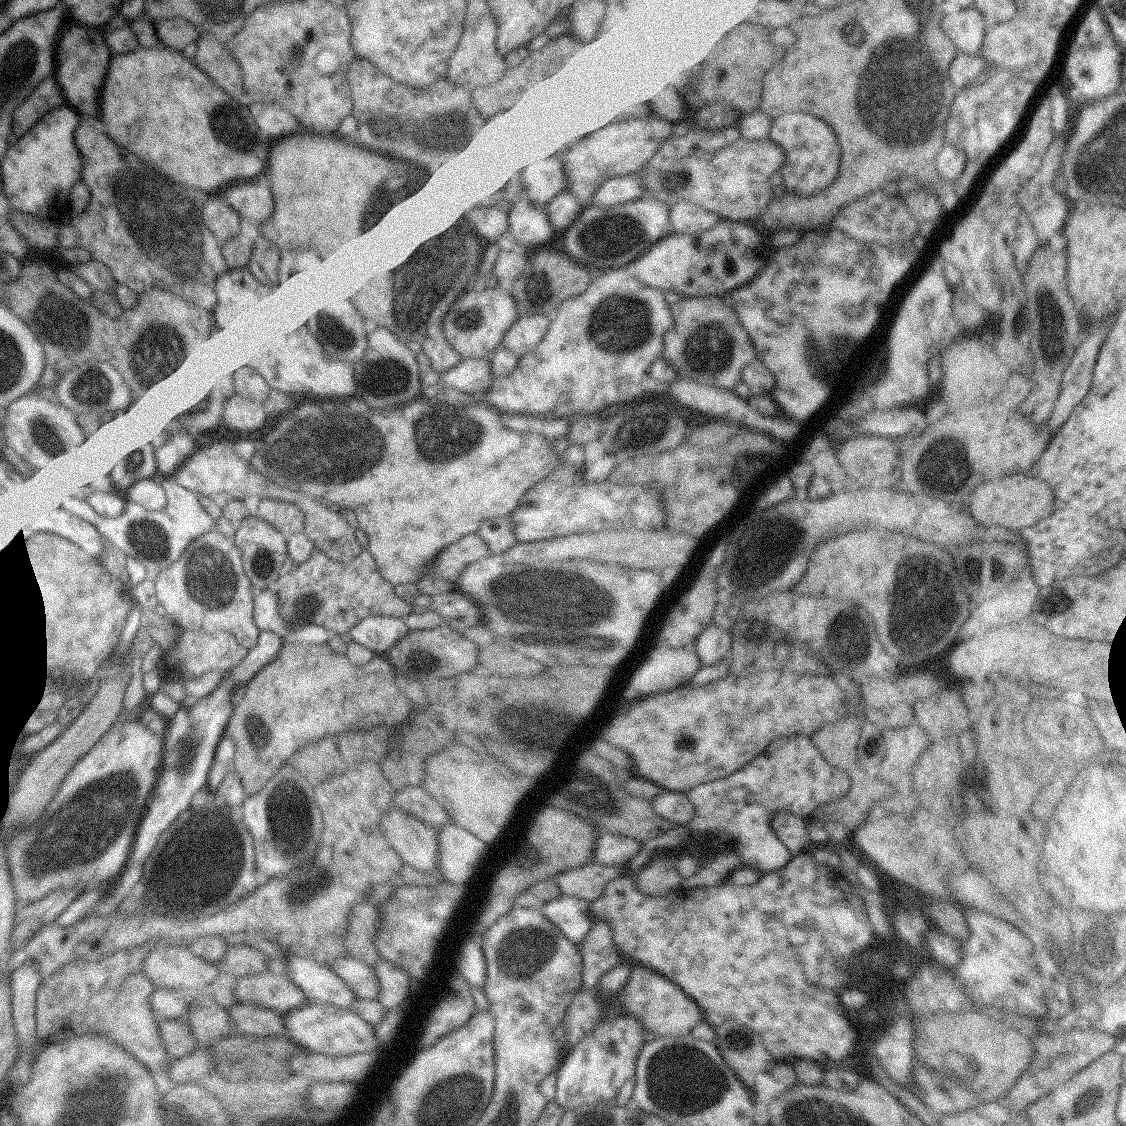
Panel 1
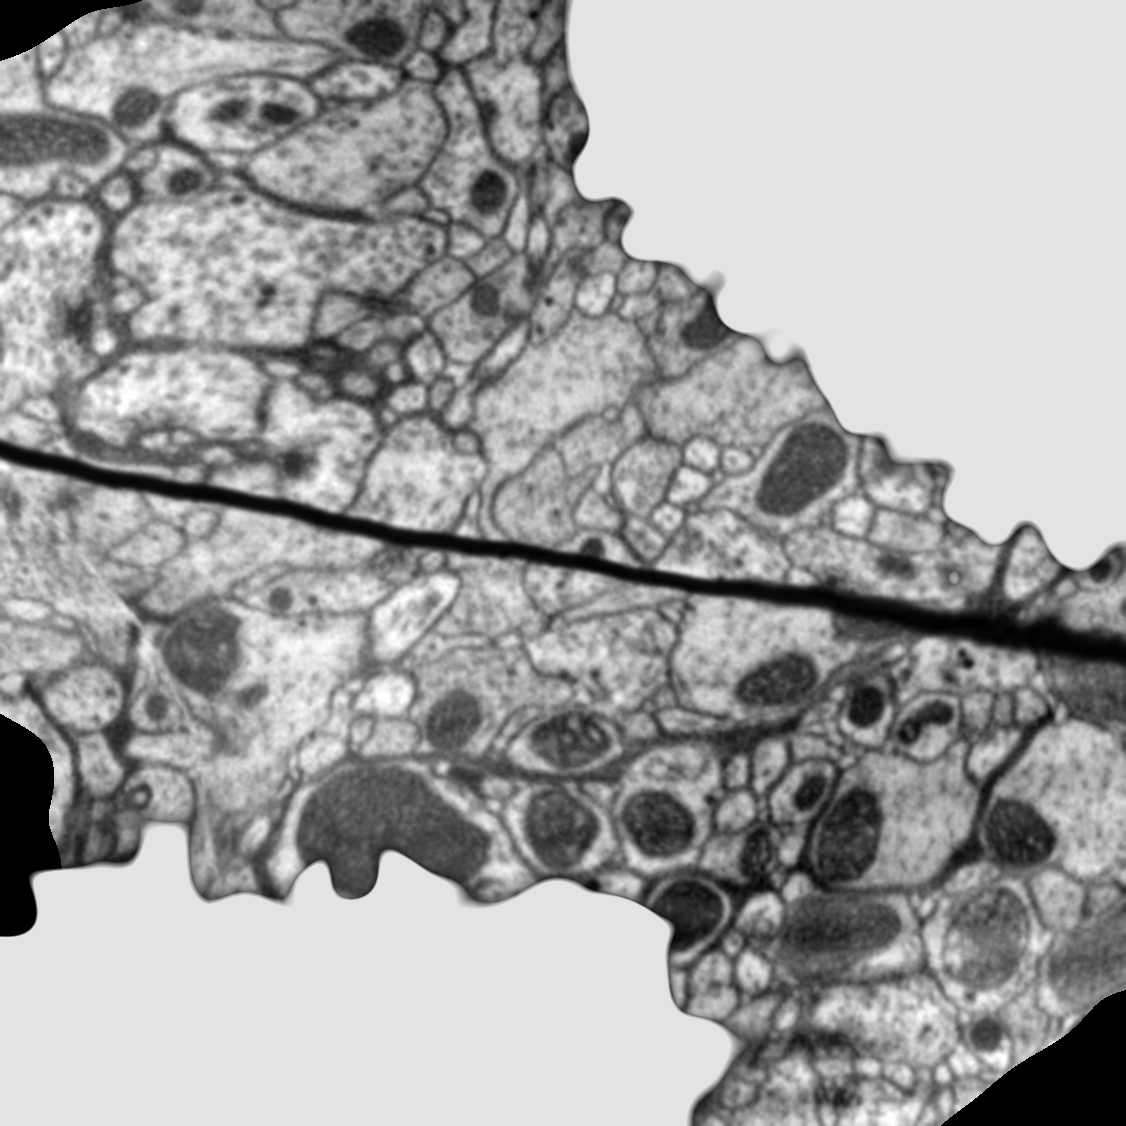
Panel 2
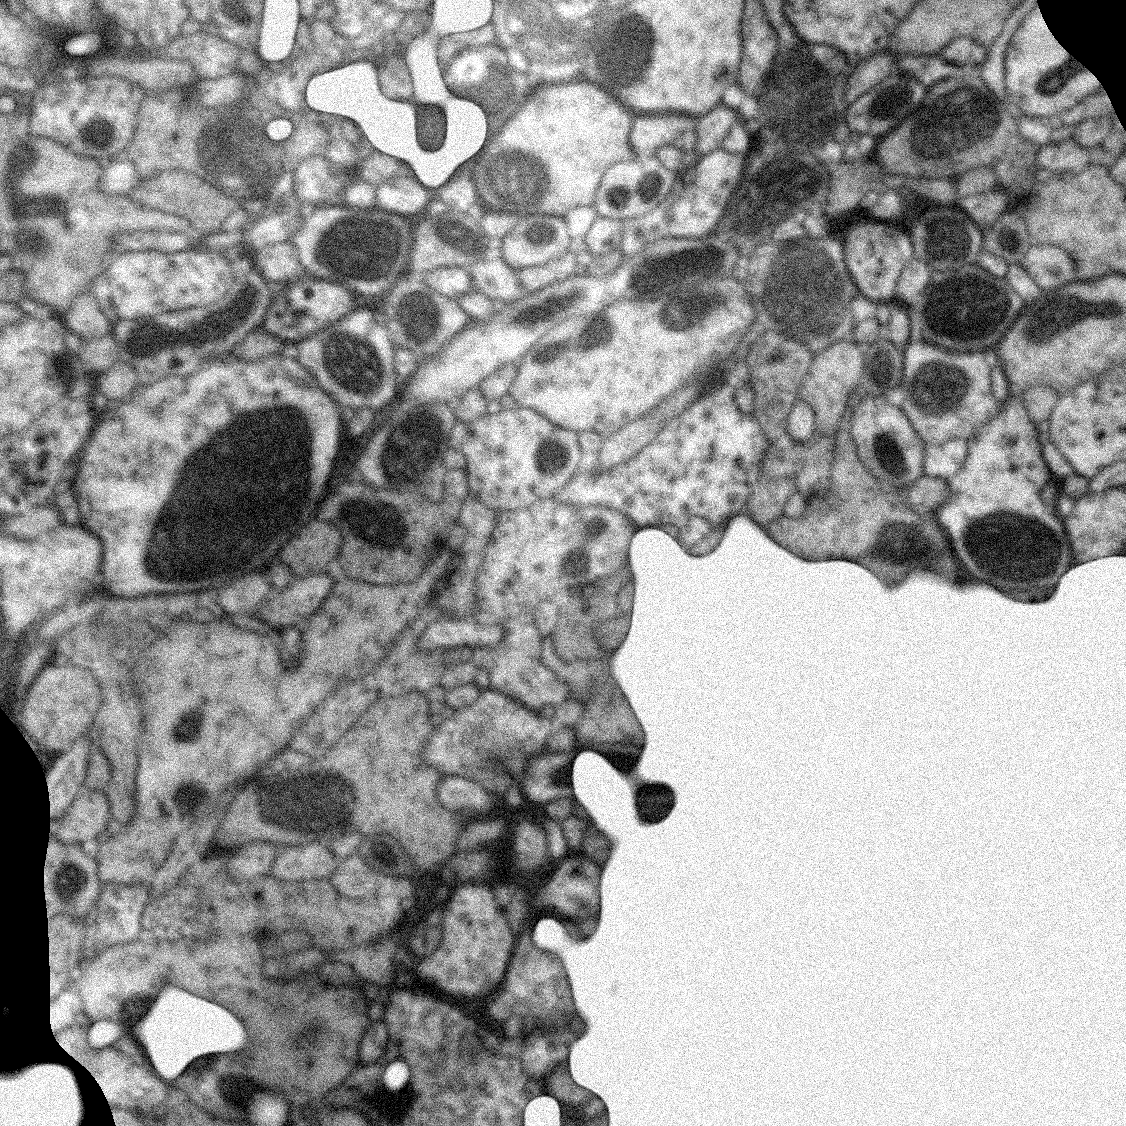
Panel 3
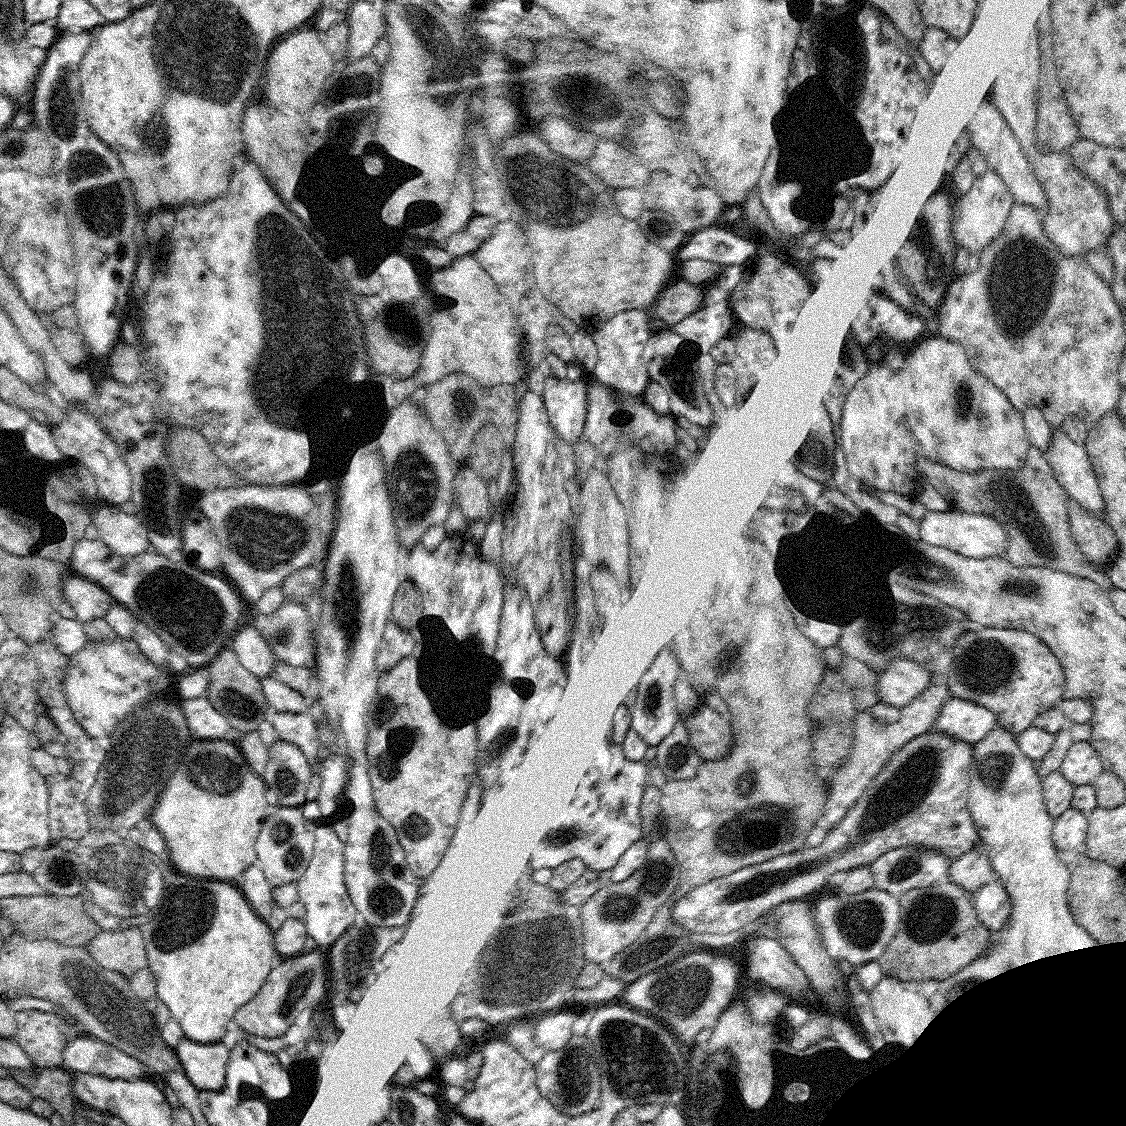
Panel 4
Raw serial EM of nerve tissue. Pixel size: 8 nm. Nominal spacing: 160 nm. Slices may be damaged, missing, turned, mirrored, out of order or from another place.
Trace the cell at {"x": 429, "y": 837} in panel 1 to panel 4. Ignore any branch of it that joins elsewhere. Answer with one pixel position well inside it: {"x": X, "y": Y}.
{"x": 904, "y": 681}

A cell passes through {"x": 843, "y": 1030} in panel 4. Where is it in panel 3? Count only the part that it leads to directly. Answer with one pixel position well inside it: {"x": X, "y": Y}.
{"x": 1125, "y": 474}

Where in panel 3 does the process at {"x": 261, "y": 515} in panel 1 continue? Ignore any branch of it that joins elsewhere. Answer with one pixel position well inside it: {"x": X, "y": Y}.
{"x": 833, "y": 374}

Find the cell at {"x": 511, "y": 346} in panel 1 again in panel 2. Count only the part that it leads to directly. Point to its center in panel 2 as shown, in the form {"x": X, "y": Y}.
{"x": 739, "y": 808}

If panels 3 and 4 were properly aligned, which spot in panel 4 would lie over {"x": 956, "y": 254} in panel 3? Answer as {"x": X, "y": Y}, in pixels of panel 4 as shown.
{"x": 588, "y": 1097}

